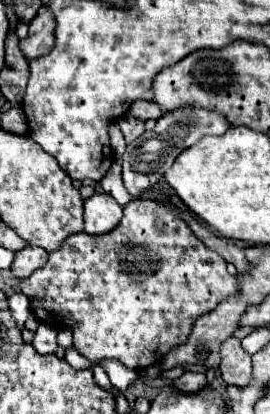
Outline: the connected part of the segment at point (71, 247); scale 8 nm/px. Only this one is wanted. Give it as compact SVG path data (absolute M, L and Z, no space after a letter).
M139 197L139 199L133 199L131 203L125 205L125 215L123 215L119 225L111 233L105 233L103 237L91 237L89 233L75 233L75 235L71 235L57 251L53 251L49 255L49 261L45 263L45 267L37 269L35 273L31 273L29 277L19 281L19 289L29 297L31 311L41 323L51 325L53 329L71 329L73 331L73 347L83 357L87 357L89 361L95 361L95 363L103 361L103 359L117 359L123 365L127 365L129 369L141 371L141 369L147 369L149 365L159 365L157 359L163 357L163 353L169 353L171 349L175 349L175 345L183 345L183 341L187 341L197 317L201 317L201 315L209 313L211 309L215 309L221 299L231 297L231 295L237 293L237 279L227 273L223 257L219 253L211 251L207 245L203 245L193 235L193 231L189 229L189 225L181 217L173 215L159 201L151 201L151 199L141 199Z

